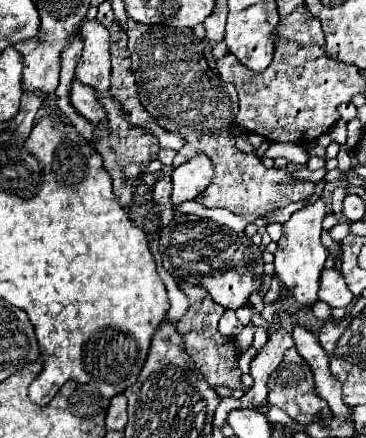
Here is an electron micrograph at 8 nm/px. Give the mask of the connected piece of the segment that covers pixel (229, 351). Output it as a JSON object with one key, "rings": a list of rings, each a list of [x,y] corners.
{"rings":[[[181,280],[179,288],[189,298],[189,312],[175,324],[177,332],[183,336],[185,352],[191,356],[197,370],[203,374],[203,378],[207,380],[207,384],[211,388],[227,386],[231,390],[243,390],[245,392],[247,388],[241,384],[241,370],[239,370],[239,364],[237,364],[239,354],[235,352],[235,346],[233,346],[231,338],[221,338],[221,334],[217,330],[219,318],[223,316],[225,308],[219,308],[219,304],[215,304],[211,300],[209,292],[205,288],[201,288],[201,286],[193,286],[193,284]]]}

